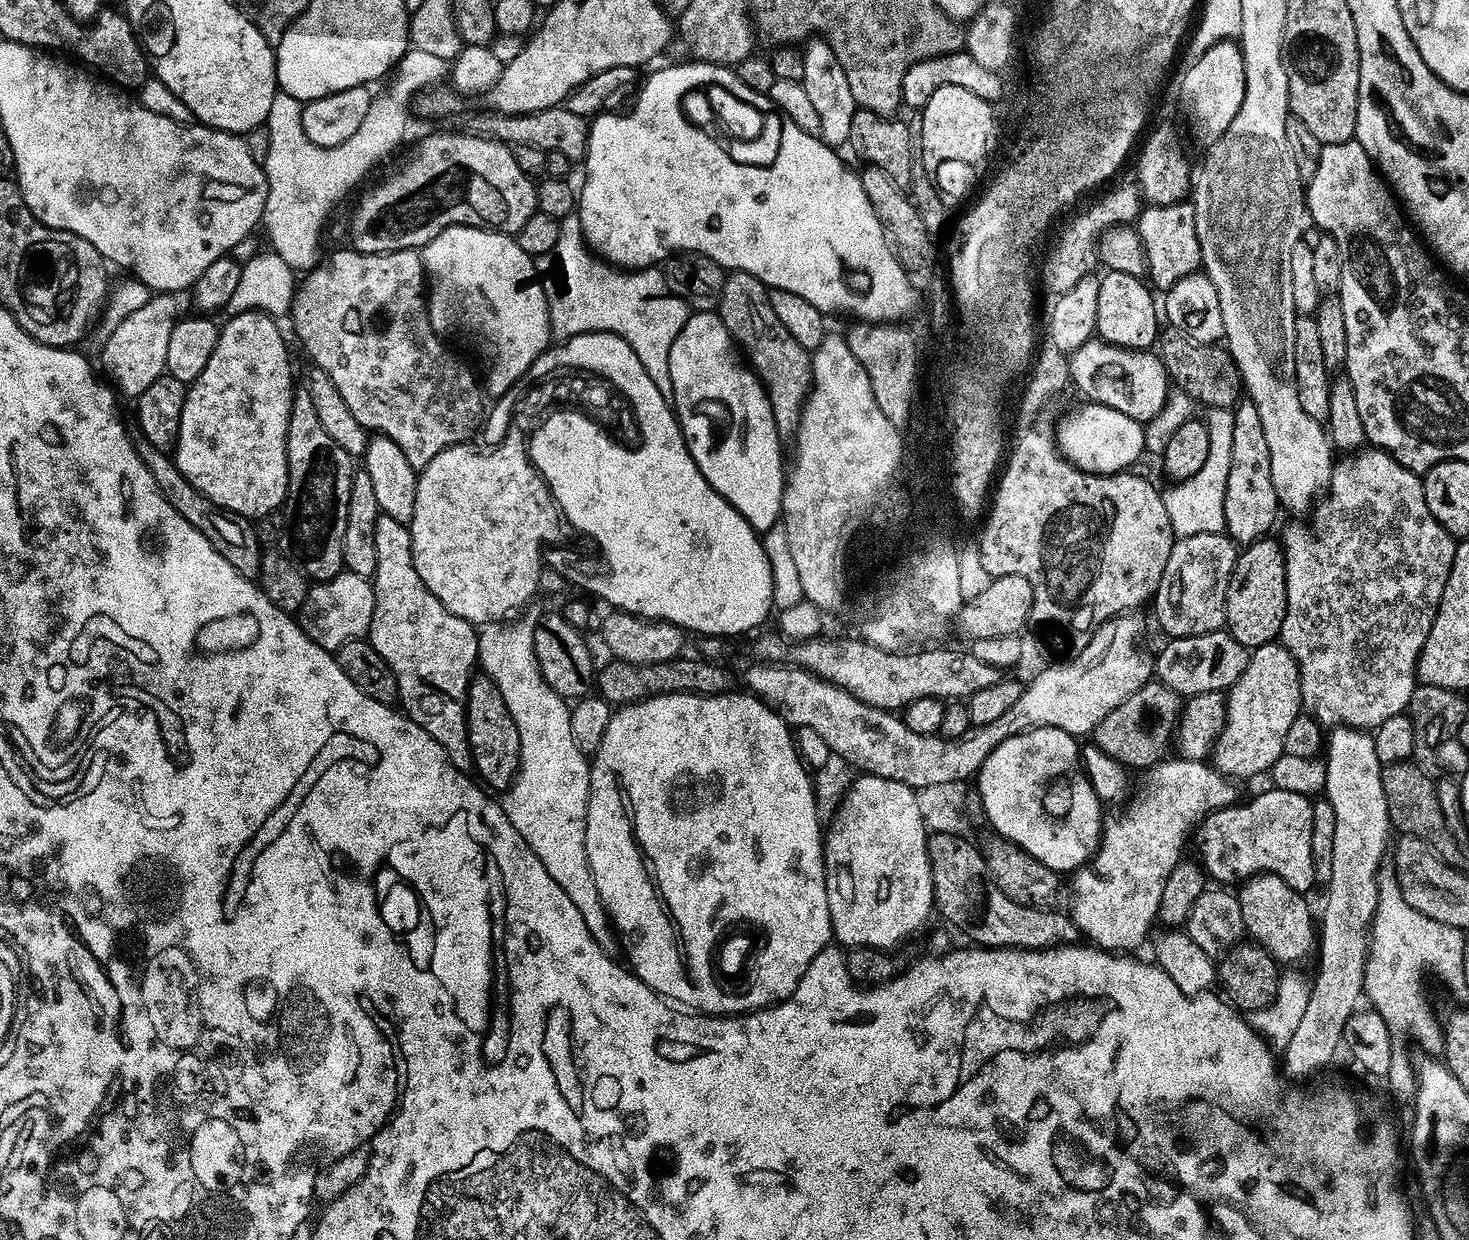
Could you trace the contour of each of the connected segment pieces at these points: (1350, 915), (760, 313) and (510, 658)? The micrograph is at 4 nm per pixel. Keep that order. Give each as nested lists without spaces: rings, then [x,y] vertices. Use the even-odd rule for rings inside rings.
[[[1337,728],[1326,740],[1326,763],[1328,765],[1327,803],[1336,815],[1334,830],[1334,874],[1326,885],[1328,901],[1324,904],[1324,924],[1318,928],[1318,952],[1320,948],[1320,973],[1310,988],[1305,1017],[1294,1038],[1290,1040],[1282,1056],[1282,1068],[1289,1077],[1304,1080],[1315,1072],[1320,1072],[1342,1048],[1342,1039],[1350,1018],[1357,1011],[1356,1003],[1364,996],[1364,971],[1368,965],[1370,933],[1380,901],[1380,873],[1385,867],[1384,855],[1389,855],[1388,832],[1393,831],[1388,818],[1388,803],[1382,786],[1384,768],[1378,760],[1375,739],[1367,731],[1359,728]]]
[[[732,272],[725,282],[718,315],[750,361],[756,375],[764,381],[781,437],[795,437],[804,413],[804,403],[812,391],[812,358],[806,349],[798,346],[794,334],[782,326],[778,314],[774,314],[774,306],[770,306],[769,288],[750,274]]]
[[[516,618],[511,622],[486,624],[483,625],[478,632],[480,637],[480,658],[478,661],[479,667],[484,667],[481,668],[483,673],[487,676],[491,676],[492,681],[498,686],[498,690],[502,694],[502,698],[506,698],[506,706],[510,706],[510,714],[514,714],[514,722],[518,722],[518,734],[522,738],[520,773],[516,775],[516,780],[512,784],[512,787],[509,788],[507,792],[503,793],[502,807],[504,813],[506,814],[506,818],[510,818],[510,822],[514,826],[514,830],[518,830],[518,834],[526,842],[526,846],[530,846],[530,850],[534,850],[534,854],[538,858],[538,862],[542,862],[542,866],[546,866],[546,874],[550,874],[550,878],[554,878],[557,888],[563,890],[564,896],[566,898],[570,898],[570,902],[574,906],[578,906],[580,920],[582,922],[586,922],[586,926],[590,926],[590,934],[594,938],[594,942],[598,942],[598,946],[602,946],[602,950],[606,950],[606,954],[608,956],[616,958],[619,957],[622,952],[620,937],[616,929],[613,928],[612,919],[609,918],[608,911],[604,909],[604,903],[598,894],[598,886],[596,885],[596,879],[592,873],[590,858],[588,857],[588,851],[586,850],[587,810],[590,806],[592,765],[589,757],[584,754],[583,750],[581,750],[578,745],[575,744],[574,732],[571,730],[572,708],[570,707],[569,701],[563,700],[558,694],[554,694],[554,690],[550,690],[550,686],[542,678],[542,670],[538,666],[538,658],[536,657],[536,651],[534,650],[534,630],[536,629],[537,621],[535,619],[520,619],[524,618]]]

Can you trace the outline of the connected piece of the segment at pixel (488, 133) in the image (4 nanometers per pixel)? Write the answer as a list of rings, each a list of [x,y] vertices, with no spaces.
[[[561,106],[524,116],[502,115],[495,110],[483,111],[470,114],[463,120],[461,127],[469,135],[502,141],[509,146],[532,146],[542,150],[541,152],[558,150],[563,152],[573,164],[583,163],[587,159],[591,125],[589,121],[574,114],[567,107]]]

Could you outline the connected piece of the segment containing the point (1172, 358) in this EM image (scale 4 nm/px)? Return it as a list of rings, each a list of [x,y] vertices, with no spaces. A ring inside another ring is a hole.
[[[1168,330],[1159,341],[1158,355],[1166,366],[1169,381],[1197,405],[1205,404],[1205,409],[1235,409],[1245,395],[1244,379],[1240,377],[1238,366],[1227,347],[1199,344],[1189,336],[1181,336],[1175,330]]]

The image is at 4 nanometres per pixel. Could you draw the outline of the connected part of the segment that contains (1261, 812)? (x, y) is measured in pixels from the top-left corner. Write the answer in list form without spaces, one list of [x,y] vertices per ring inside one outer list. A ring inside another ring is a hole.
[[[1277,790],[1264,792],[1257,800],[1241,802],[1235,808],[1224,808],[1213,812],[1198,829],[1200,836],[1200,856],[1204,859],[1204,868],[1217,880],[1217,885],[1232,886],[1237,881],[1250,880],[1254,876],[1277,876],[1286,882],[1295,892],[1308,894],[1312,887],[1317,887],[1316,867],[1314,866],[1314,818],[1316,808],[1309,797],[1302,794],[1286,793]]]

